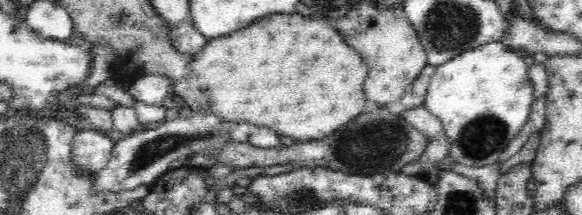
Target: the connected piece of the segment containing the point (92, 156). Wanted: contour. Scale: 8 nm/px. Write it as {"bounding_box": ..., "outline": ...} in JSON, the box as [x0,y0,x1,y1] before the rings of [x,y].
{"bounding_box":[73,126,114,173],"outline":[[[87,126],[73,139],[74,159],[83,173],[96,173],[103,170],[111,158],[114,141],[107,133]]]}

